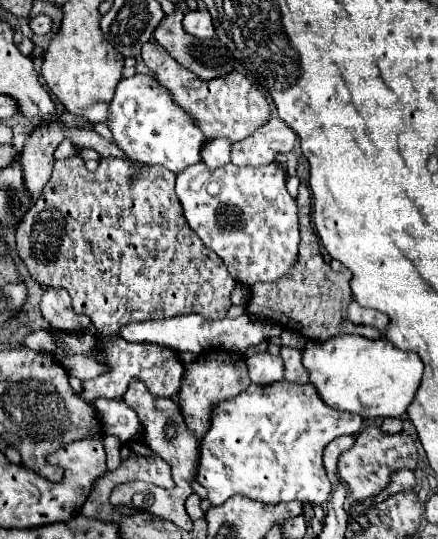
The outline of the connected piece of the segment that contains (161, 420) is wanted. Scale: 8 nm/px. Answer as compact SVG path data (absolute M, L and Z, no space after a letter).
M130 381L128 391L122 397L140 417L142 425L144 425L144 443L156 453L160 455L166 463L172 465L172 475L176 477L176 489L174 493L182 493L182 495L174 495L174 499L180 499L180 503L186 499L186 493L190 489L190 479L196 477L196 467L198 467L198 437L194 437L194 433L186 427L184 417L180 413L180 407L172 401L172 399L164 399L164 397L154 397L146 385L142 385L142 381Z

